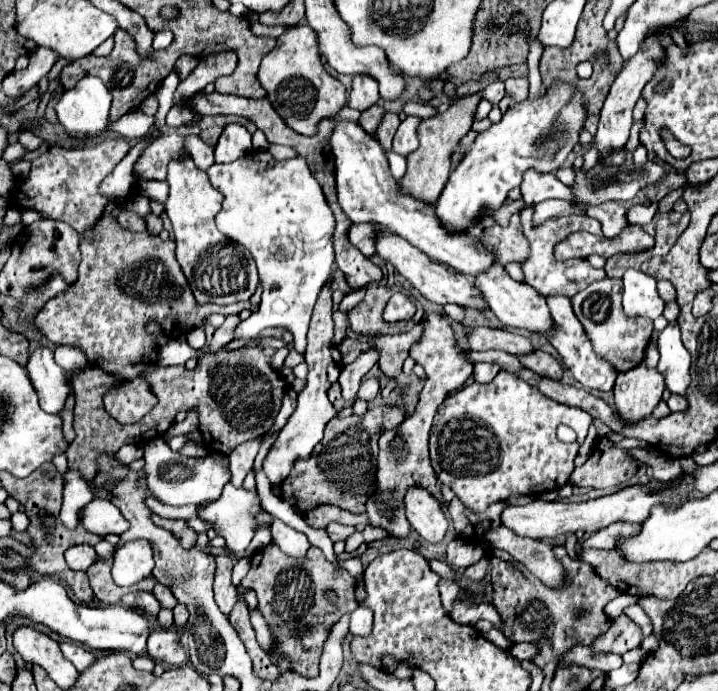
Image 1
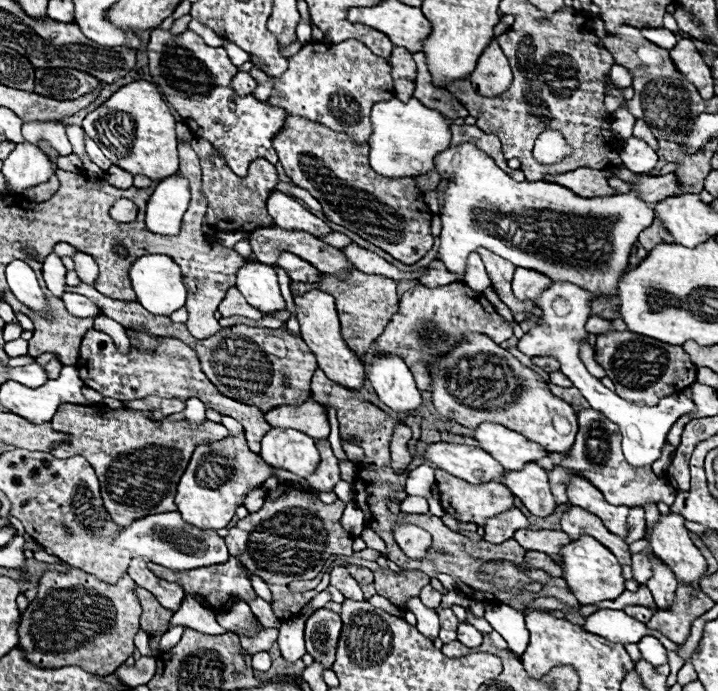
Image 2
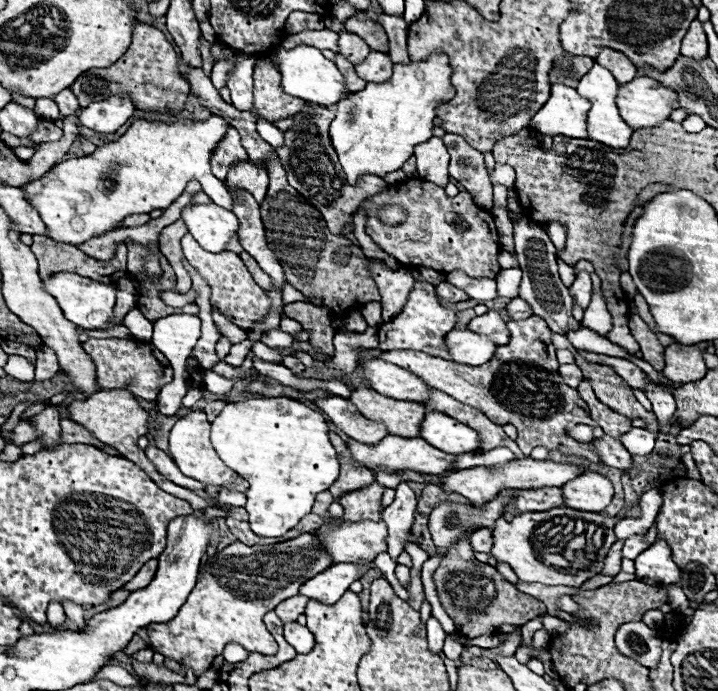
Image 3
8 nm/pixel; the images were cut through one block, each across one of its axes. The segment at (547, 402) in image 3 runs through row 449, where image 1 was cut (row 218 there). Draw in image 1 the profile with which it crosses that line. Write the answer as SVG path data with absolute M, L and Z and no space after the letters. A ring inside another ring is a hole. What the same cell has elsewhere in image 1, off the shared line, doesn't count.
M526 206L522 212L520 212L520 222L522 222L522 230L524 230L524 236L530 244L530 256L522 262L522 272L524 272L524 282L530 284L532 288L536 288L542 296L548 296L548 294L564 294L564 296L574 296L578 294L580 290L584 290L586 286L590 286L592 282L600 280L606 276L604 270L596 270L592 268L586 260L564 260L564 262L558 262L554 258L554 244L556 240L562 240L564 236L568 236L568 232L572 230L584 230L584 232L590 232L590 234L602 234L600 230L600 222L590 218L590 216L572 216L572 218L548 218L546 222L542 222L540 226L534 226L534 210L532 206Z

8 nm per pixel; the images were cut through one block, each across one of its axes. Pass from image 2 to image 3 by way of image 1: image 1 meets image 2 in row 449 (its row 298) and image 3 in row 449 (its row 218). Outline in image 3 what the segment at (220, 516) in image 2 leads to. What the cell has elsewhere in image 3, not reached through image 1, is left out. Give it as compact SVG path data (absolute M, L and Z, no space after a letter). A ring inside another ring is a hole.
M202 409L191 411L180 417L180 420L174 424L174 428L170 430L170 454L182 474L186 474L206 486L222 486L222 488L236 490L236 492L248 490L248 482L244 478L240 478L236 472L232 472L214 452L214 448L210 444L210 422L207 422L206 414Z

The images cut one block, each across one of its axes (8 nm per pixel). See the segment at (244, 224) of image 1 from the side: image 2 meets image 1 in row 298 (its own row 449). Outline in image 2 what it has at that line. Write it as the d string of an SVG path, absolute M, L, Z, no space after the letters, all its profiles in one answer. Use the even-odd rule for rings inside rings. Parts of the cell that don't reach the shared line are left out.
M270 428L262 438L262 454L272 468L288 470L300 478L310 476L320 462L314 440L304 432L290 428Z

